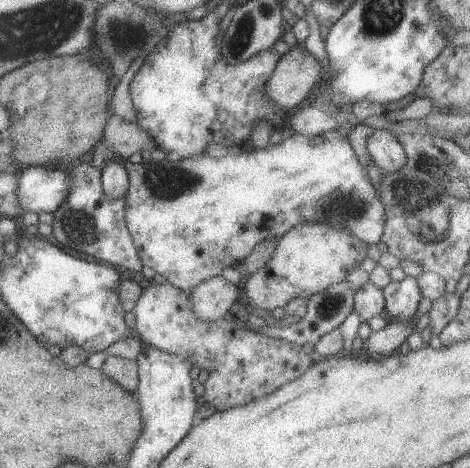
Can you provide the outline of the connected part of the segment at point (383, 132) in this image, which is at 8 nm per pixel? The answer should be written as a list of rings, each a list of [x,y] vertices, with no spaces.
[[[373,129],[366,139],[366,149],[370,160],[383,173],[399,171],[405,164],[404,148],[393,134],[386,129]]]

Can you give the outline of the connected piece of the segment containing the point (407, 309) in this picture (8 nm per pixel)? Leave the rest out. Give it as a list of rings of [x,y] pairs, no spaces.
[[[406,276],[401,281],[389,281],[380,291],[384,298],[384,316],[388,320],[416,322],[419,292],[415,276]]]

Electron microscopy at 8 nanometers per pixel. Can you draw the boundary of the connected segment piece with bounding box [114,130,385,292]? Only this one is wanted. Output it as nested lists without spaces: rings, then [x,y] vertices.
[[[335,130],[325,131],[317,136],[306,137],[299,133],[293,133],[277,143],[270,145],[265,149],[253,147],[253,151],[249,154],[237,153],[235,156],[227,154],[226,156],[216,159],[207,155],[206,152],[191,158],[180,159],[179,161],[142,161],[142,163],[131,163],[127,159],[116,158],[115,162],[120,163],[126,170],[128,176],[128,189],[125,194],[124,219],[127,230],[132,238],[133,246],[137,251],[137,256],[141,261],[142,266],[152,268],[155,273],[165,277],[167,283],[182,291],[189,292],[199,283],[202,283],[208,278],[221,274],[221,270],[225,266],[237,266],[250,252],[253,247],[259,242],[276,237],[277,239],[285,234],[292,226],[299,223],[312,223],[313,221],[327,221],[334,227],[345,229],[350,235],[357,237],[359,240],[366,242],[368,245],[377,244],[380,240],[382,230],[384,229],[385,211],[384,206],[377,200],[377,194],[369,181],[368,176],[364,176],[365,170],[361,168],[355,157],[355,152],[351,149],[349,141],[343,139]]]

